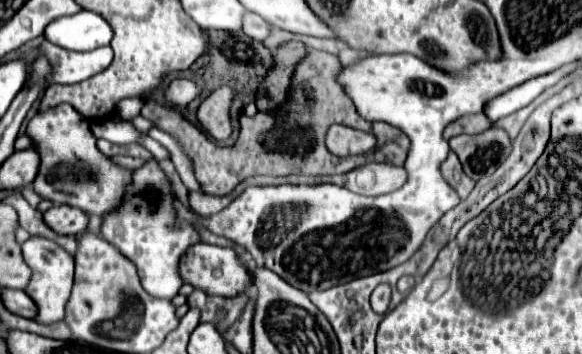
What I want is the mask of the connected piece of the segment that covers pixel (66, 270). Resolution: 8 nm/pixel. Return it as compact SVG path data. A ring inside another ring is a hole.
M30 237L22 245L22 257L32 271L30 283L26 285L24 293L38 307L34 321L46 323L46 325L62 321L66 315L66 303L70 299L70 291L72 291L72 283L74 283L74 259L64 249L60 249L56 243L52 243L50 239L38 239L38 237Z

